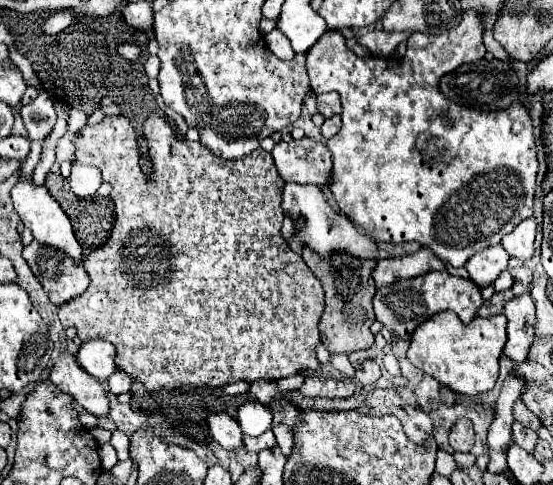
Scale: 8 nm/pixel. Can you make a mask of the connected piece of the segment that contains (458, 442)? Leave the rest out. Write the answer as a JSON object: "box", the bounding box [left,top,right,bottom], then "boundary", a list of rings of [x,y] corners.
{"box":[449,418,475,452],"boundary":[[[465,418],[457,420],[455,426],[449,432],[449,444],[453,450],[457,452],[469,452],[473,448],[475,442],[475,432],[473,432],[473,424]]]}

